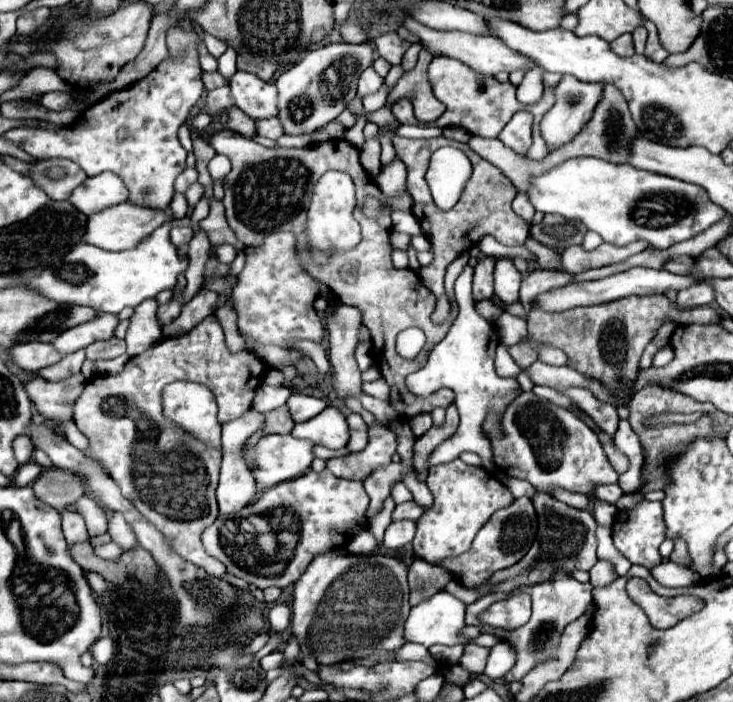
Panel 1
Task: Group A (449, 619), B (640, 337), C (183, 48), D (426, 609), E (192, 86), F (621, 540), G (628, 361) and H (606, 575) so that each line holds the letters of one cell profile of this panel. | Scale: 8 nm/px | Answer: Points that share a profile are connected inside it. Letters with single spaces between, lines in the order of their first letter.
A D
B G
C E
F
H

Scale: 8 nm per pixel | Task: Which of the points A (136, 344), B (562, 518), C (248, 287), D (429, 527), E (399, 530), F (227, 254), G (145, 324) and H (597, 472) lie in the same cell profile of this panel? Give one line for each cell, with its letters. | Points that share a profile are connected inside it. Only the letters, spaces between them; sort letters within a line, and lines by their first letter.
A G
B
C
D
E
F
H

